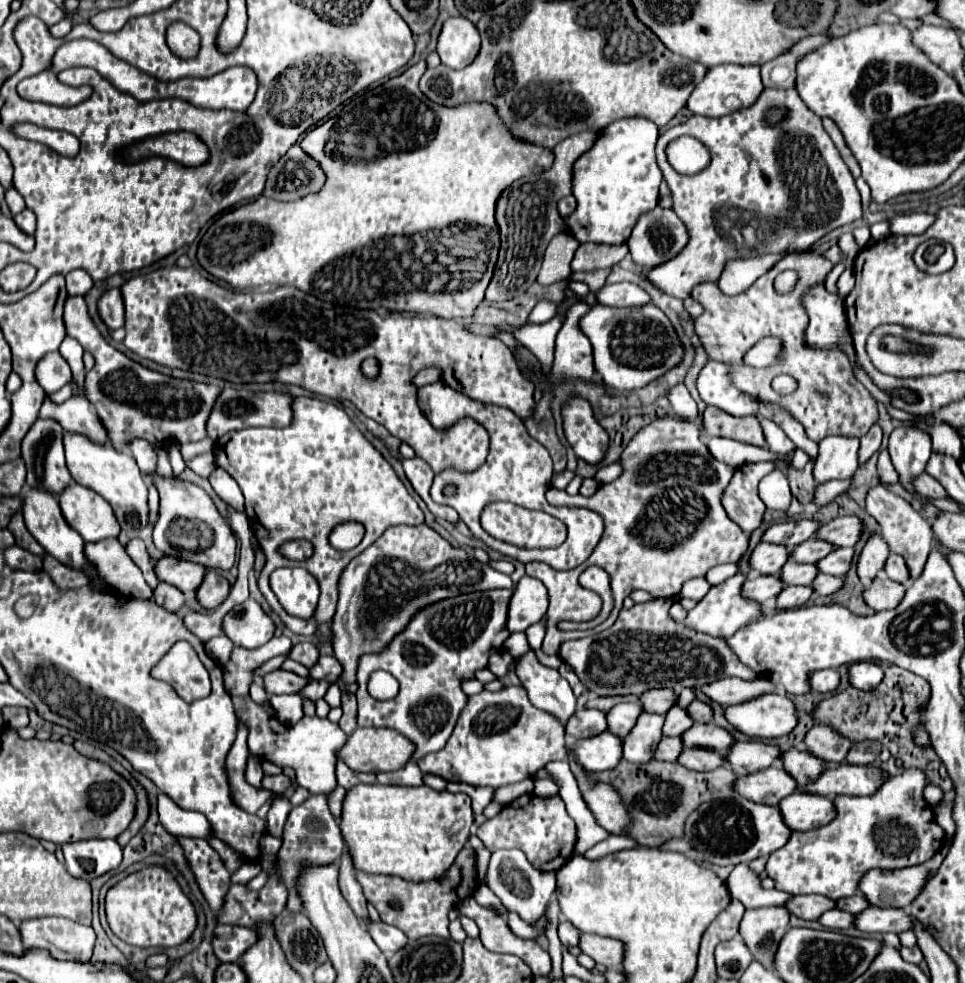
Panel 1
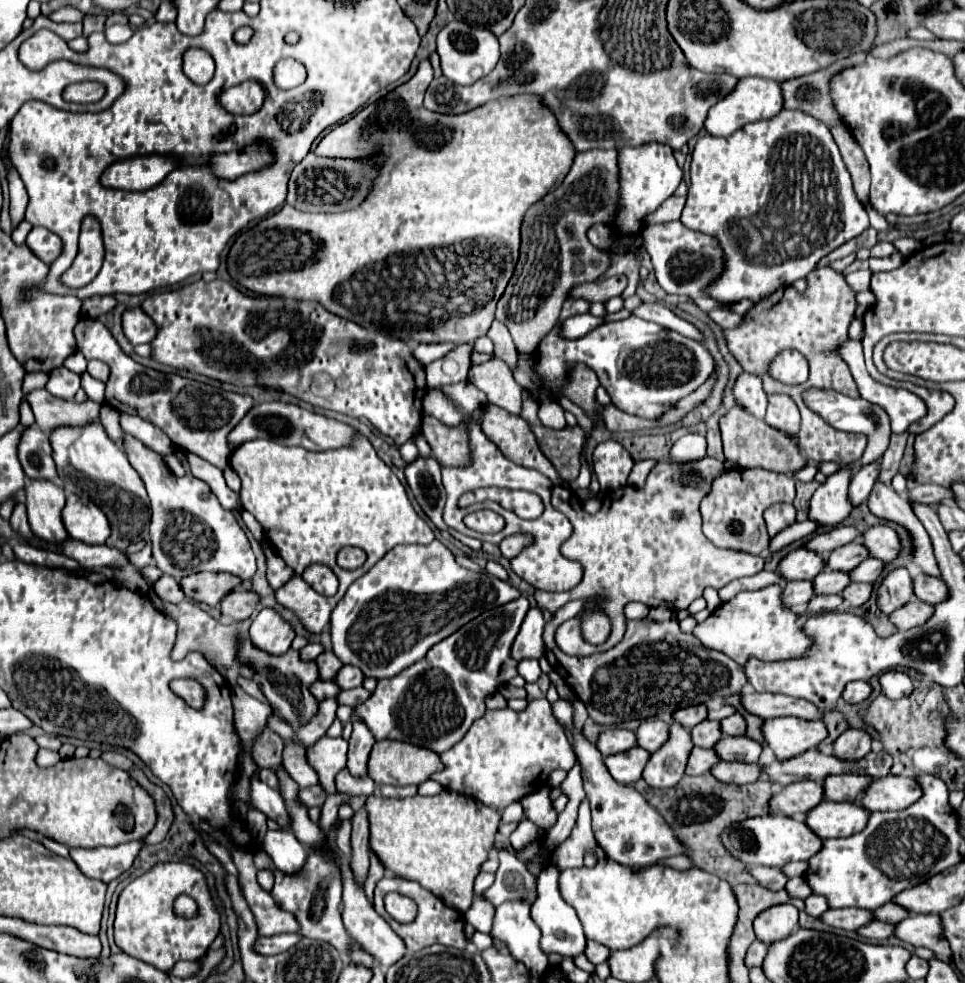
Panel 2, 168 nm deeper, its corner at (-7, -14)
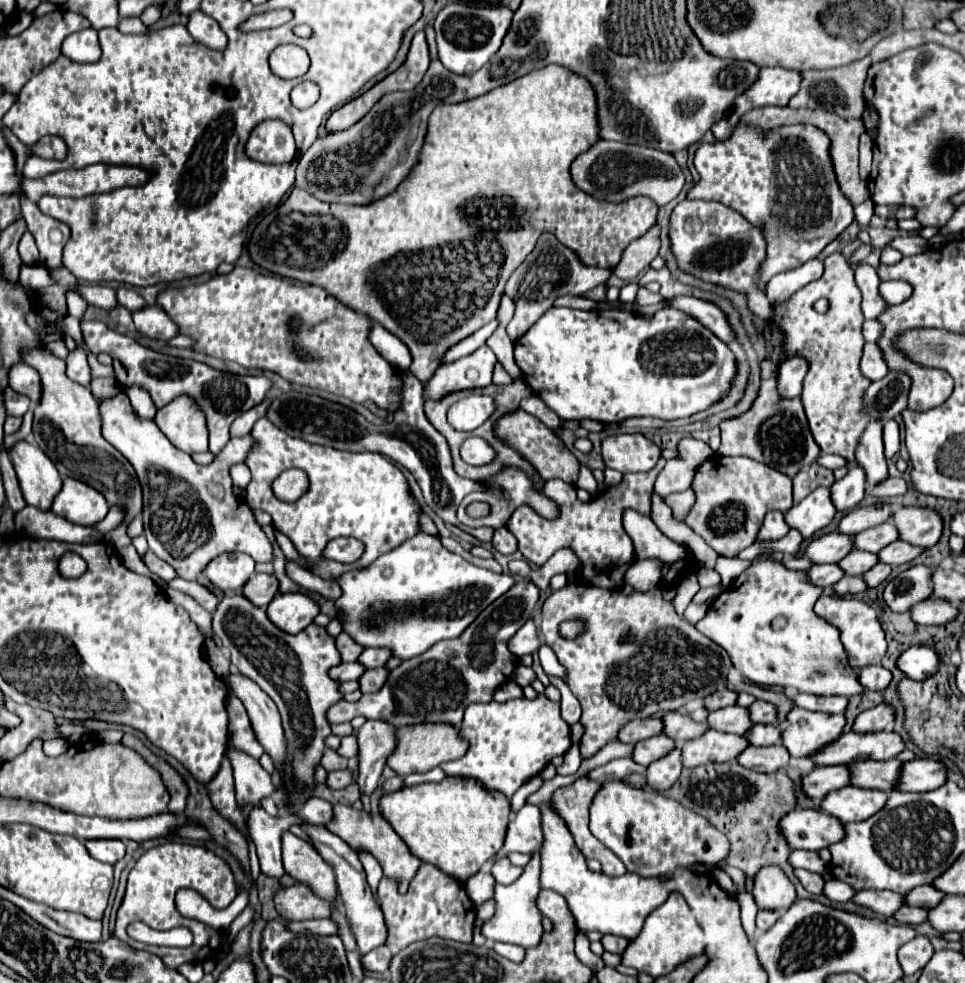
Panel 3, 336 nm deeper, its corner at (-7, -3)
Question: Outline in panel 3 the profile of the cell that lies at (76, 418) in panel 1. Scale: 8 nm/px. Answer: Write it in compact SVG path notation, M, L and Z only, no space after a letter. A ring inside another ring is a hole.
M17 364L11 368L9 372L9 386L21 394L25 394L33 404L39 404L41 400L41 378L37 374L35 368L27 366L27 364Z

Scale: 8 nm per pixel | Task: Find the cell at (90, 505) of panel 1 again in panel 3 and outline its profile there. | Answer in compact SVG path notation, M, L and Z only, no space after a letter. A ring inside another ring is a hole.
M69 478L63 480L63 488L53 502L53 514L81 526L93 526L101 522L109 512L109 504L101 496L101 492L89 488L87 484L81 484L79 480Z

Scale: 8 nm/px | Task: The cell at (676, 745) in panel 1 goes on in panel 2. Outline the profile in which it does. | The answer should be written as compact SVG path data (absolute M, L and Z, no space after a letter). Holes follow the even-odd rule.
M693 747L687 763L687 775L705 775L711 771L713 765L717 765L721 759L717 759L717 753L713 749Z

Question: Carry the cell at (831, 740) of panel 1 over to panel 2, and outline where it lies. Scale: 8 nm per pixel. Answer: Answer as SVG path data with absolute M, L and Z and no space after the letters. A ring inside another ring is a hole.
M847 729L837 741L833 755L839 759L857 761L871 751L871 735L861 729Z

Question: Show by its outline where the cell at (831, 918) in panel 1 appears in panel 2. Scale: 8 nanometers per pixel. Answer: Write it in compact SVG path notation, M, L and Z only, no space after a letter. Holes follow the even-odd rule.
M873 921L865 927L861 927L857 933L863 937L871 937L871 939L889 939L893 937L895 925L893 923L883 923L883 921Z

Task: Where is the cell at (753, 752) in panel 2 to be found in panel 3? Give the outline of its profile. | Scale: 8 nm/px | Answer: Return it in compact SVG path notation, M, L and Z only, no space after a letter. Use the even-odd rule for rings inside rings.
M753 724L743 736L747 738L747 742L751 746L771 746L771 744L779 742L781 730L769 726L769 724Z

